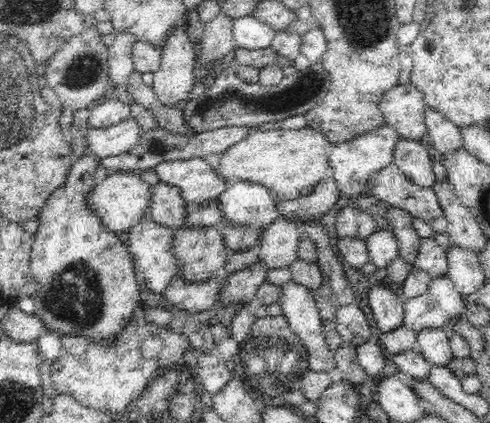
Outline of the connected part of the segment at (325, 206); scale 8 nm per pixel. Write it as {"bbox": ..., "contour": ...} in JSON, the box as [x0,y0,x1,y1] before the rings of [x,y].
{"bbox":[277,174,341,224],"contour":[[[329,174],[314,186],[310,194],[280,201],[277,204],[277,209],[280,217],[308,224],[311,219],[321,218],[339,197],[341,197],[341,193],[338,185]]]}

